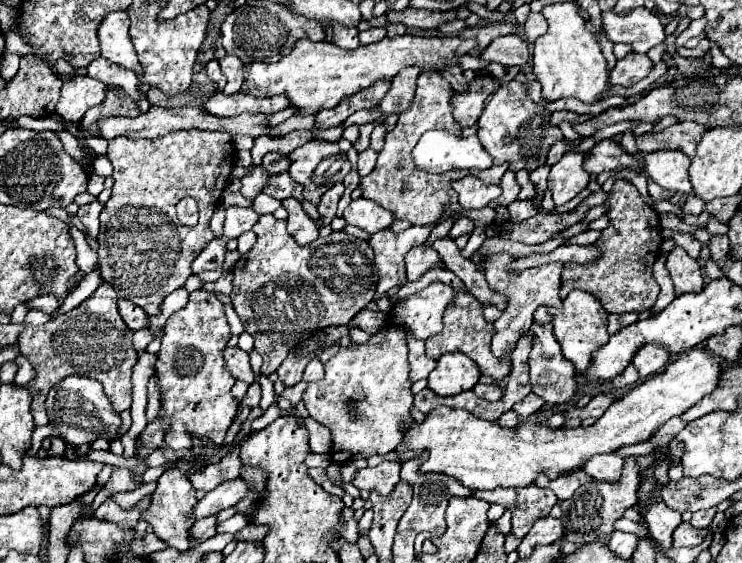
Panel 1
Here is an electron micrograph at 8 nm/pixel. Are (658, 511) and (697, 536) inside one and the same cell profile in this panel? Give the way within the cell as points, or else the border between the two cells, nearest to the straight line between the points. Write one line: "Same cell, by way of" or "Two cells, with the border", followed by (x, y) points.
Two cells, with the border (672, 546), (673, 532), (684, 522)

